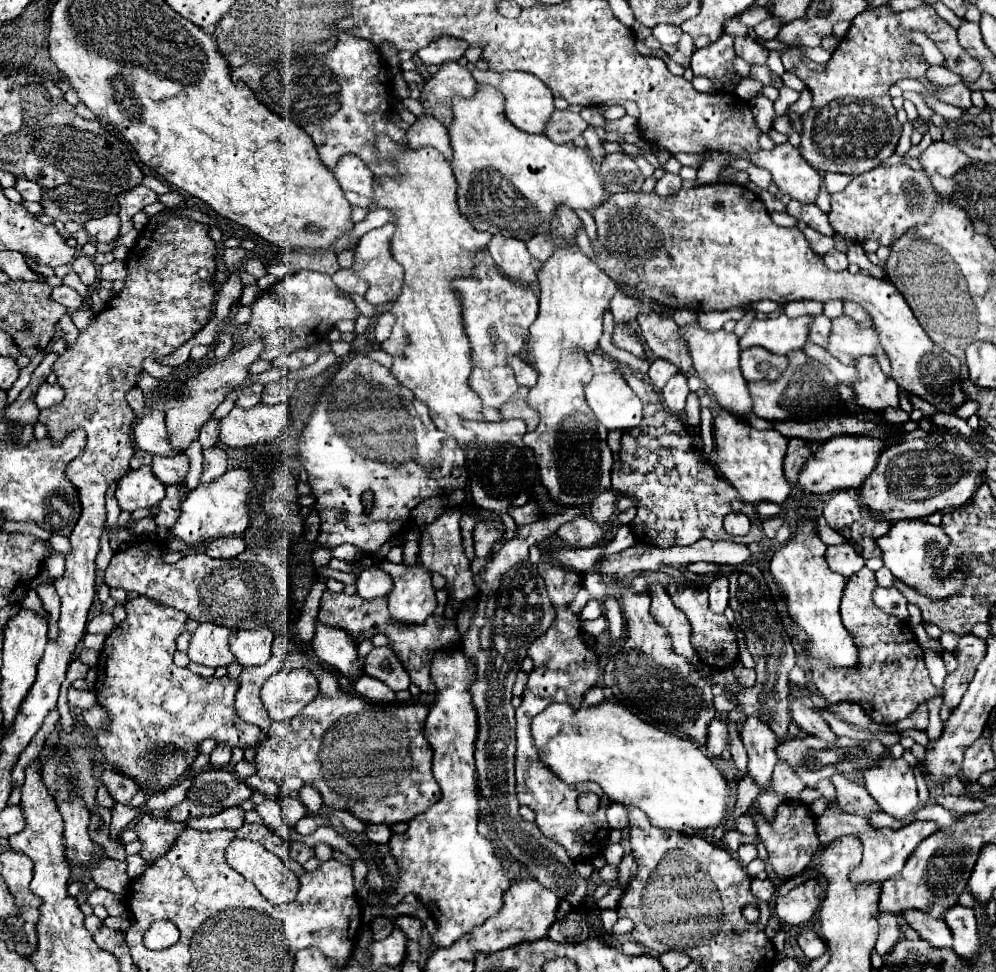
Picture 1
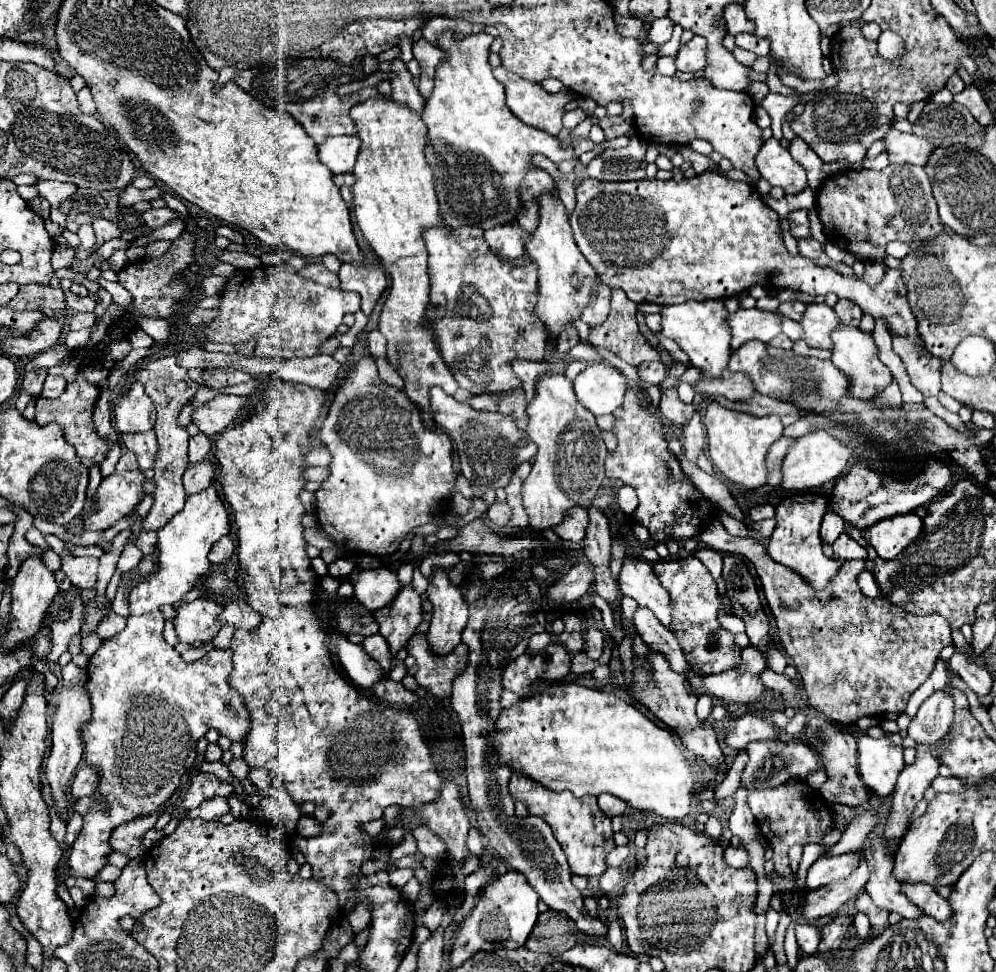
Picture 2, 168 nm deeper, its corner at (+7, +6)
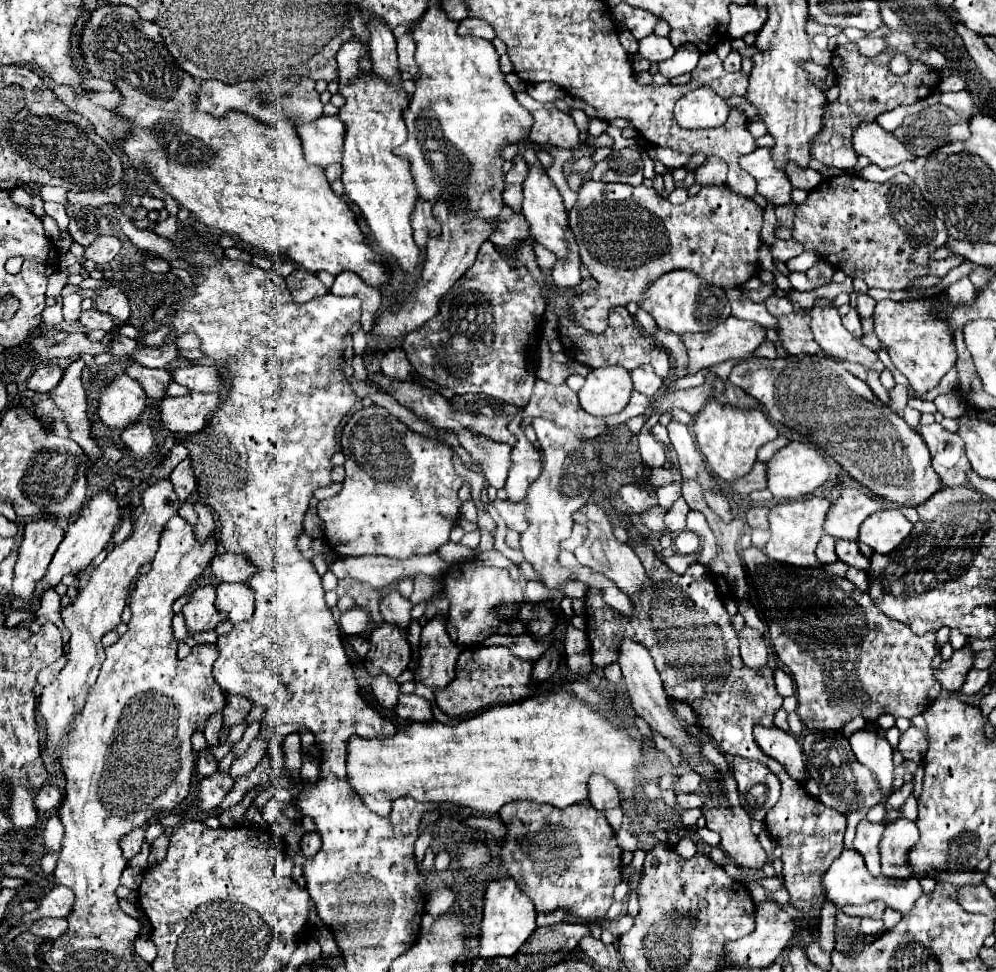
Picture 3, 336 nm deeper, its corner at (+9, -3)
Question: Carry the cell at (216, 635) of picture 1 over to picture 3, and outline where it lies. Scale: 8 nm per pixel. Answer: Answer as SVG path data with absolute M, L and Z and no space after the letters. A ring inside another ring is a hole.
M203 585L193 589L183 605L183 617L191 633L215 629L215 625L223 621L221 611L215 607L215 587Z

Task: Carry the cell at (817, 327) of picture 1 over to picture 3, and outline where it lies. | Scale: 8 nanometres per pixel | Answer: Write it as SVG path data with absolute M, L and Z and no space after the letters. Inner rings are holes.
M771 295L771 297L767 297L767 299L765 299L765 307L767 307L767 311L769 311L773 317L793 313L793 305L789 303L789 299L787 299L787 297Z

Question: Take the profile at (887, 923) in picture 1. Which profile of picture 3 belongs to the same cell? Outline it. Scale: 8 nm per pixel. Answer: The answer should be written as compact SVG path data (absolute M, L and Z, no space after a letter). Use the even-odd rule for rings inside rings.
M871 901L871 903L865 903L865 905L847 905L847 907L841 907L841 911L845 915L853 915L853 917L873 917L873 919L881 919L885 907L887 905L883 901Z

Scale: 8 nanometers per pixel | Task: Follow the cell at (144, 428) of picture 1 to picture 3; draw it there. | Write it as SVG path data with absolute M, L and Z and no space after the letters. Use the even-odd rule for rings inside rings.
M127 373L115 375L115 379L101 391L99 417L111 429L125 429L145 409L145 391Z

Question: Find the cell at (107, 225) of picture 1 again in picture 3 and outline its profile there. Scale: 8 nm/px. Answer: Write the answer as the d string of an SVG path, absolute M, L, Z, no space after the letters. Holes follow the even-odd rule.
M99 237L95 243L91 243L91 247L85 249L85 257L95 261L97 265L105 265L109 261L113 261L113 257L119 253L121 249L121 241L117 237Z

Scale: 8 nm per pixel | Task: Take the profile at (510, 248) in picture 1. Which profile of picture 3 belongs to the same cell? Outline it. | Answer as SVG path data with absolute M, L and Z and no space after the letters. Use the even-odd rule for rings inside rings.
M503 207L501 215L499 215L499 223L495 227L495 231L491 233L489 241L499 247L499 249L507 249L513 251L521 241L525 241L529 237L529 227L527 221L521 213L513 211L511 207Z

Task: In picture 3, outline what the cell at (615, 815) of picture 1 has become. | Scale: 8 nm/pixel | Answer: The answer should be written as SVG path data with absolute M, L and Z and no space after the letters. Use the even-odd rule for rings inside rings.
M595 775L589 779L589 801L599 811L621 805L621 799L619 799L615 785L601 775Z

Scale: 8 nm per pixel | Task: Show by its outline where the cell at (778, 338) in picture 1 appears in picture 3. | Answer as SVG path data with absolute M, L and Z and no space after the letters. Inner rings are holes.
M729 317L723 323L719 323L717 327L703 331L703 333L683 333L681 337L689 361L687 361L687 373L693 375L697 371L701 371L703 367L711 367L717 363L723 363L727 359L745 359L749 355L753 355L753 351L761 345L761 341L765 341L765 329L757 323L751 321L741 321L737 317Z

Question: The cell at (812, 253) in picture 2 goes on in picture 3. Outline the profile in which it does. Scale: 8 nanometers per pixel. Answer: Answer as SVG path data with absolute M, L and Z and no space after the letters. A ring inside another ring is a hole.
M775 239L773 245L771 245L771 253L773 253L773 259L779 259L779 261L785 263L785 261L801 255L803 247L799 247L799 243L795 243L793 239L789 239L789 241Z

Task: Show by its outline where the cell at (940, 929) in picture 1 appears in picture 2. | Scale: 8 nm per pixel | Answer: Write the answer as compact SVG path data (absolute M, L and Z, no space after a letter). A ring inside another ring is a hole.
M871 832L865 842L865 858L869 858L871 870L869 886L865 886L865 890L871 894L873 902L909 920L923 918L925 912L901 892L899 882L893 882L893 858L885 858L885 850L881 850L881 838L877 838L875 832Z

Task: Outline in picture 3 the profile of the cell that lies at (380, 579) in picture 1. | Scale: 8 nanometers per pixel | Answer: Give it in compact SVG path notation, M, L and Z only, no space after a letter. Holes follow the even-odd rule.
M391 589L387 593L387 597L381 601L381 615L385 617L385 621L397 625L403 631L409 629L411 609L413 609L411 601L405 599L405 597L401 597L399 591L395 591L395 589Z

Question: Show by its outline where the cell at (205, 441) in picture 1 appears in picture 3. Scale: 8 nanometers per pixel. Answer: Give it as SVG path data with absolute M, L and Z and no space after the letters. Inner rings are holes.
M185 459L181 461L173 473L171 473L171 483L173 483L173 491L177 495L177 499L183 503L183 501L189 501L191 495L195 493L195 477L191 475L191 461Z

